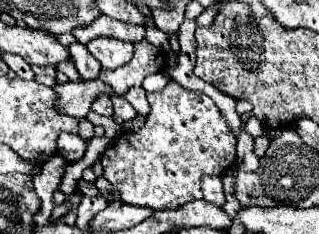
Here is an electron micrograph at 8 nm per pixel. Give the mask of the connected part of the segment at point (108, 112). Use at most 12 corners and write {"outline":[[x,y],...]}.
{"outline":[[106,95],[92,103],[92,111],[104,117],[114,115],[112,101]]}

